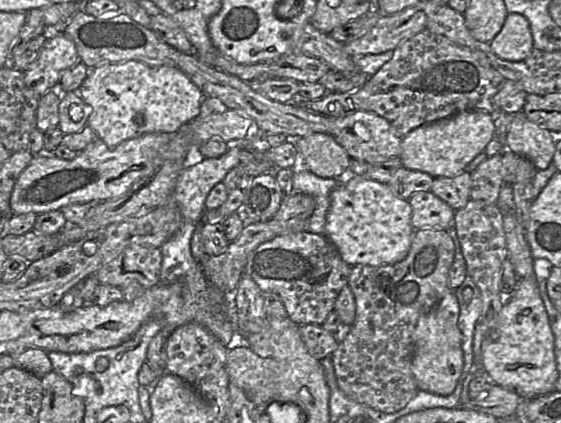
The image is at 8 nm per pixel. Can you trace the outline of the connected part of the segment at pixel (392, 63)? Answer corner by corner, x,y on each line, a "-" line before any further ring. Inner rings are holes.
427,29
411,36
410,38
403,41
400,45
398,45
393,50
392,58
386,62
373,76
369,77
366,83
361,86
357,90
351,90
348,92
330,92
326,93
322,98
317,100
310,100
310,99
295,99
292,102
298,105
301,108
304,108
310,112
318,113
324,115
326,117
344,117
346,115
352,114
356,111
367,111
377,114
383,118
385,118
391,126
395,129
396,133
403,137
407,135
413,129
420,127
424,124
432,123
438,120
442,120
453,116
457,113
468,111
468,110
483,110
488,113
492,113
497,109
496,105
496,94
500,90
502,86
502,82
506,80
497,70
494,68
485,68
479,62
479,60
473,55
472,52
469,50
455,44
454,42
450,41
448,38
442,35
434,34

